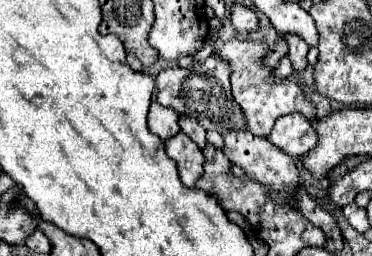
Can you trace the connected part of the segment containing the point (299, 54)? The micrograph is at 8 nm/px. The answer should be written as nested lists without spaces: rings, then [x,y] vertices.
[[[288,34],[286,40],[288,40],[288,56],[292,60],[294,72],[304,72],[308,66],[308,62],[306,62],[308,44],[300,36],[294,36],[294,34]]]

